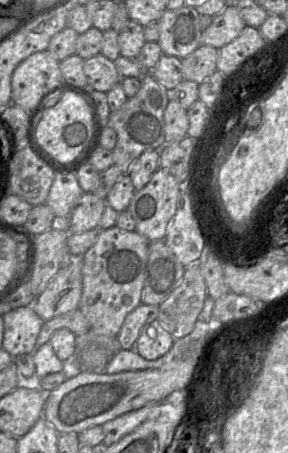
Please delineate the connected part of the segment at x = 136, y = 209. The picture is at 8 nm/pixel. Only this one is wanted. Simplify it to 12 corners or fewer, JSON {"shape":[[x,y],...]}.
{"shape":[[159,168],[128,206],[136,231],[164,240],[180,183]]}

